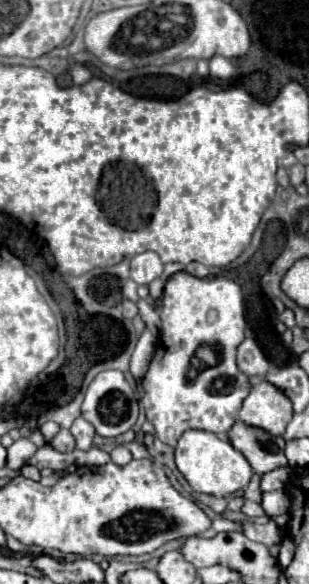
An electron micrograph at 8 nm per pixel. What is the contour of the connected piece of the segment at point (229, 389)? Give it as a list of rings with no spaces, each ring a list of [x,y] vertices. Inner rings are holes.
[[[176,272],[164,286],[160,320],[160,342],[142,380],[142,406],[146,410],[146,418],[154,424],[156,436],[168,446],[176,446],[178,438],[190,428],[206,430],[216,436],[226,436],[226,432],[238,418],[236,412],[240,410],[240,404],[250,392],[248,376],[236,366],[236,348],[244,340],[246,330],[244,296],[240,286],[234,280],[222,276],[196,278],[186,272]]]

